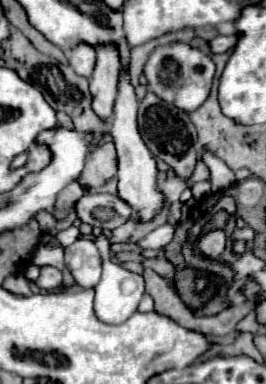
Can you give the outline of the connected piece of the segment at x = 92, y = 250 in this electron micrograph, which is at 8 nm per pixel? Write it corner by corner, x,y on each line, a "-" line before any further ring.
79,237
75,243
65,247
65,265
79,283
79,287
89,289
99,283
101,255
91,239

